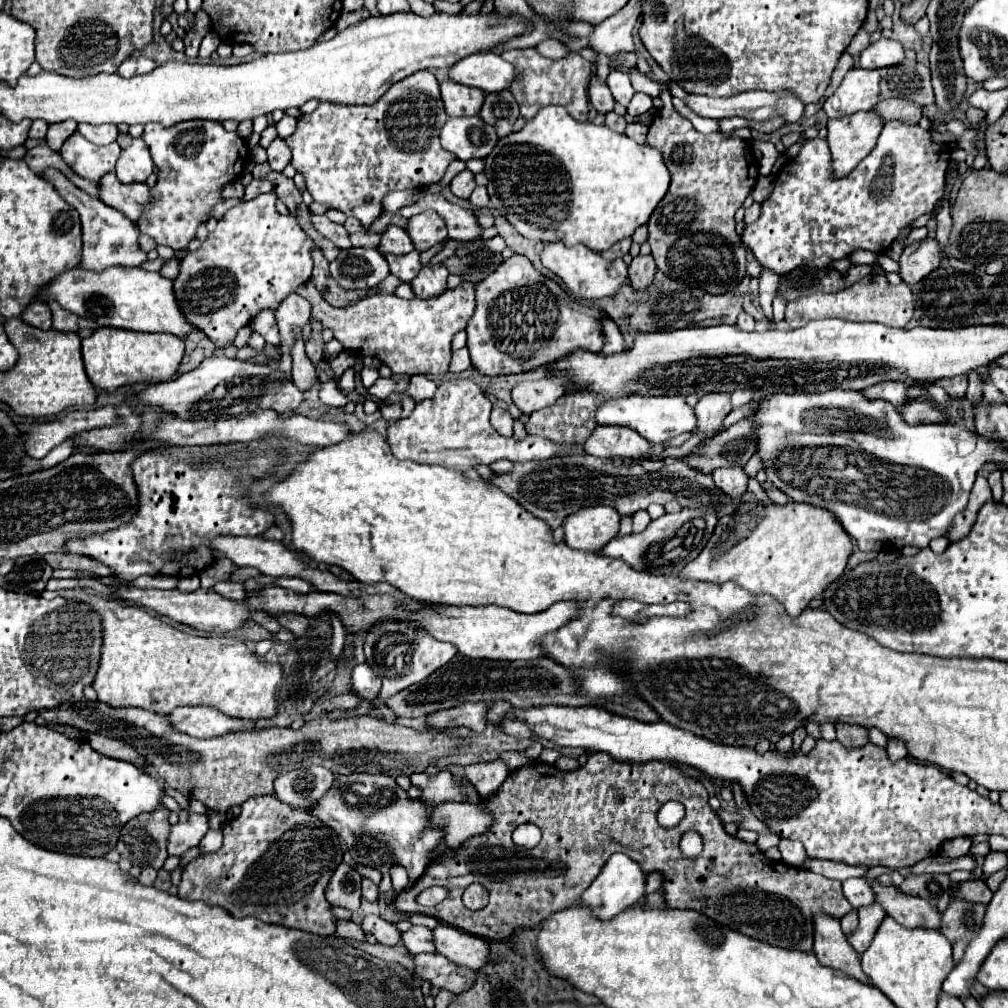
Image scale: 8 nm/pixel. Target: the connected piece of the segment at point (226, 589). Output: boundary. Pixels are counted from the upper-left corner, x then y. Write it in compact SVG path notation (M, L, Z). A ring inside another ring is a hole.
M219 581L214 585L213 590L236 602L244 602L246 599L243 583Z

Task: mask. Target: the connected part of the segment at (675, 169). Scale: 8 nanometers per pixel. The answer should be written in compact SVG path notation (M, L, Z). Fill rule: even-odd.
M668 89L660 93L662 109L658 109L648 131L648 145L664 155L670 171L670 189L658 203L648 221L648 243L652 257L662 273L674 281L698 287L710 295L732 291L746 275L748 251L740 241L740 269L734 259L738 233L734 229L734 213L752 191L758 177L758 161L750 153L750 145L722 131L710 135L698 133L692 123L672 107Z

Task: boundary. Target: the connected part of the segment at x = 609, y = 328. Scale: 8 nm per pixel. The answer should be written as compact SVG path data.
M604 317L602 319L602 329L604 329L604 347L602 352L606 355L611 353L620 353L620 351L624 351L626 349L626 345L624 345L624 339L622 339L622 335L620 335L620 331L618 331L618 327L614 325L614 321L610 321L608 317Z

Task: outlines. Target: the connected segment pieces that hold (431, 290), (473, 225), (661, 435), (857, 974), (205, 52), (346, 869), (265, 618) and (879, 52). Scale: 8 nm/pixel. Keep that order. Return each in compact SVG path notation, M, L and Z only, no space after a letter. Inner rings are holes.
M426 265L420 269L420 273L410 285L418 299L430 299L442 295L448 289L446 279L448 279L448 271L442 265Z
M424 193L424 197L420 199L420 205L422 205L422 209L436 209L438 211L438 215L446 221L450 239L472 241L472 239L480 237L480 227L478 227L476 217L470 211L446 201L442 195Z
M596 393L596 399L600 399L594 413L594 419L598 425L622 425L622 427L634 429L650 443L664 443L664 441L670 441L674 435L696 429L694 409L688 407L684 397L678 397L678 395L670 395L670 397L648 395L646 397L646 395L632 393L632 395L624 395L616 399L606 399L606 395Z
M816 915L814 919L814 955L826 967L840 969L862 983L872 983L860 969L860 955L854 951L854 947L850 947L840 929L840 921L830 915Z
M210 31L210 33L202 39L202 43L200 43L198 56L202 57L202 59L208 59L208 57L216 51L218 45L220 45L220 37L218 37L214 31Z
M340 863L334 871L328 887L326 887L326 901L332 907L346 907L356 911L360 907L360 873L346 863Z
M252 611L250 612L250 617L270 632L276 633L281 629L281 625L263 611Z
M880 39L866 47L860 53L860 67L864 69L882 69L882 67L892 67L900 65L904 61L904 47L902 43L894 39Z

